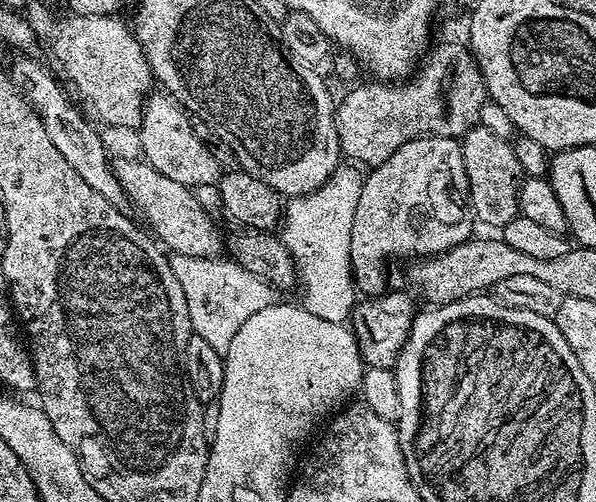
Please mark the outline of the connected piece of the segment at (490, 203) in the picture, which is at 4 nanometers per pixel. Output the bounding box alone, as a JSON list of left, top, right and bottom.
[461,123,523,231]

